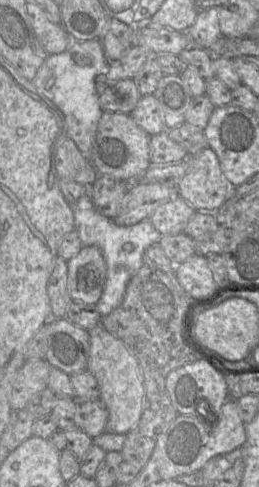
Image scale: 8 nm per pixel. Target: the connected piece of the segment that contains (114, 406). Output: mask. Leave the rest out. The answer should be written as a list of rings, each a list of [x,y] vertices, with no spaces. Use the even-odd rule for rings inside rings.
[[[101,324],[92,328],[89,334],[87,370],[96,378],[100,400],[108,411],[105,432],[126,435],[139,423],[144,408],[145,388],[141,369],[129,348]]]

